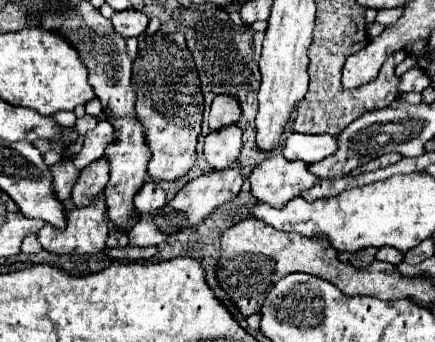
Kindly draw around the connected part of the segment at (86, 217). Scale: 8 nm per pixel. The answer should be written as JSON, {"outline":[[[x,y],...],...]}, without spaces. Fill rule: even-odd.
{"outline":[[[101,196],[93,198],[93,202],[83,208],[77,208],[77,206],[71,206],[71,202],[65,202],[65,216],[67,216],[65,230],[53,230],[53,226],[45,224],[37,232],[37,238],[43,246],[43,250],[53,252],[53,254],[69,254],[69,252],[95,254],[95,252],[101,252],[105,248],[105,240],[107,240],[107,232],[109,232],[109,228],[105,226],[105,212],[107,212],[107,206]]]}

